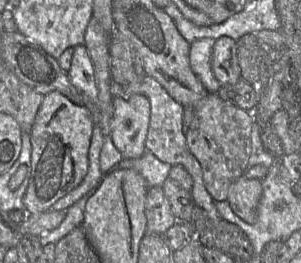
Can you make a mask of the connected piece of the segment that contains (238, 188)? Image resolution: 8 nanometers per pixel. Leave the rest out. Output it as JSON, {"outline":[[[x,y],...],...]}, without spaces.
{"outline":[[[243,175],[230,185],[227,201],[238,217],[254,224],[258,218],[258,204],[262,191],[261,179],[249,179]]]}

